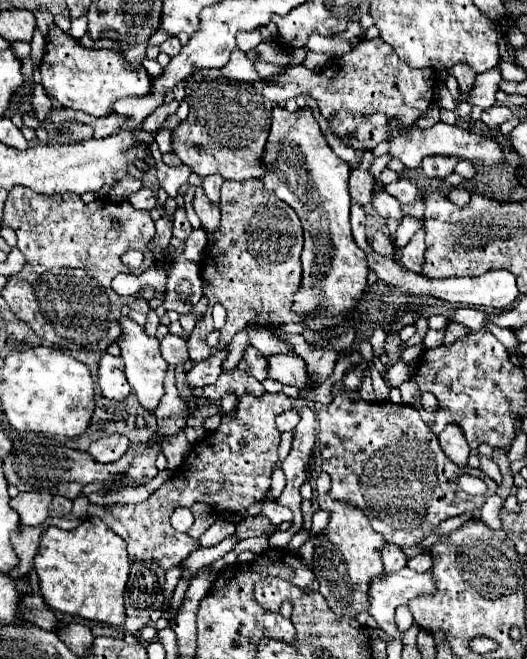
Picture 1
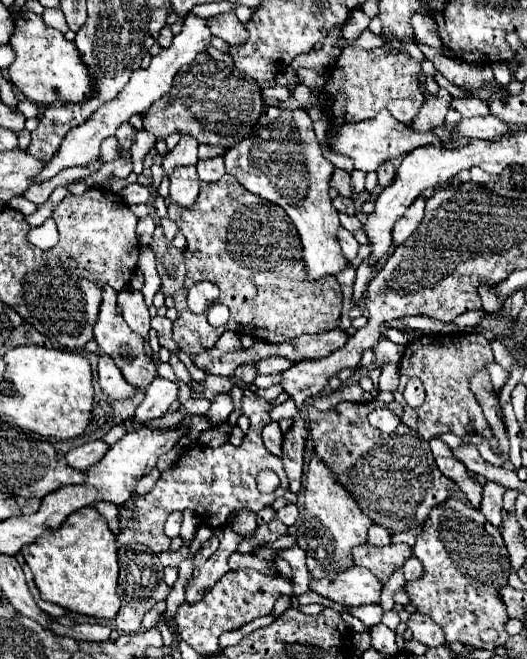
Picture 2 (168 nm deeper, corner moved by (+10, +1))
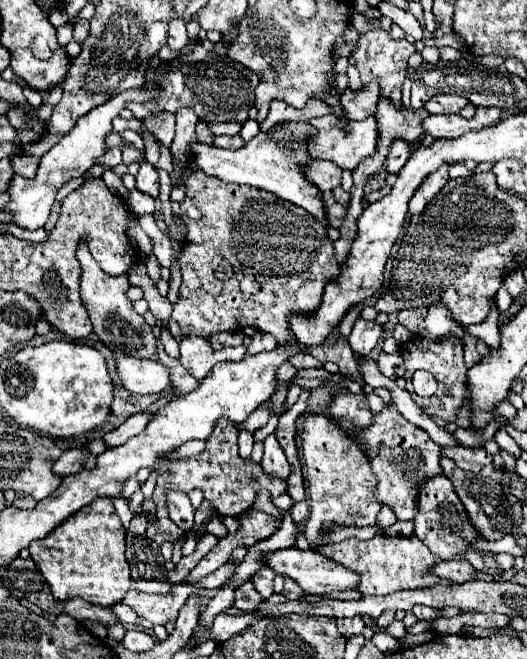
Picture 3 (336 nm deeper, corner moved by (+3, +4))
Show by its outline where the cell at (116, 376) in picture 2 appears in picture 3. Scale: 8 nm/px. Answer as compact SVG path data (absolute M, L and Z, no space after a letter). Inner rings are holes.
M120 355L116 359L116 373L122 381L122 387L130 393L160 393L170 387L168 369L160 365L160 361Z

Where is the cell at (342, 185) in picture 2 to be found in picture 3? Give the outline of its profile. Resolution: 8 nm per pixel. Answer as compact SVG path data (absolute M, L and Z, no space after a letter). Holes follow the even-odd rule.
M312 161L306 167L306 179L312 181L316 187L320 187L320 191L334 191L336 187L340 187L342 181L342 169L336 167L336 163L328 163L328 161Z

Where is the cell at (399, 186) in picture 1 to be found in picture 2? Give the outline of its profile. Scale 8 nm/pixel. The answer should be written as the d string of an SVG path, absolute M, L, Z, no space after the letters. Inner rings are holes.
M391 160L389 162L383 162L379 166L379 170L377 170L377 176L379 176L379 186L381 188L389 186L393 182L393 178L395 178L395 166L393 166L393 162Z

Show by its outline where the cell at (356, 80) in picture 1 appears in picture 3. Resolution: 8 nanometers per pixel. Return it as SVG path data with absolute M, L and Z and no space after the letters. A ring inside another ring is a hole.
M370 31L360 35L360 41L352 53L354 61L356 61L356 69L360 71L362 83L368 85L372 79L380 81L380 97L382 99L390 99L390 103L396 109L404 109L402 101L400 101L400 87L406 79L406 65L408 65L408 57L416 51L416 47L412 43L408 43L406 39L402 41L394 41L390 39L390 35L386 31Z

